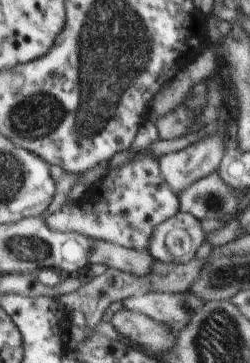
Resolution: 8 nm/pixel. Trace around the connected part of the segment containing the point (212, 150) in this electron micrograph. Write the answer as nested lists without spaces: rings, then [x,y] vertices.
[[[205,137],[185,149],[159,158],[161,177],[178,197],[192,183],[217,170],[225,151],[224,137]]]

